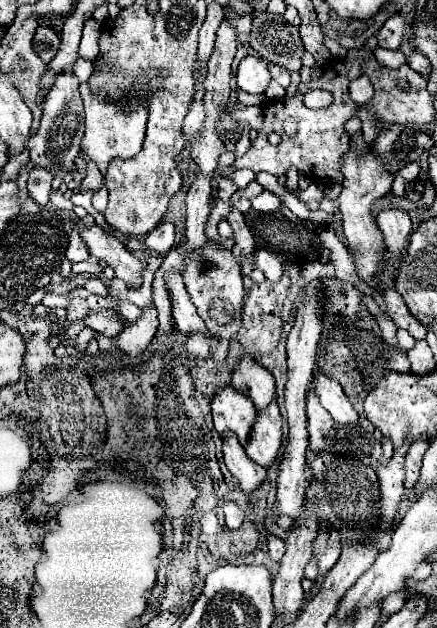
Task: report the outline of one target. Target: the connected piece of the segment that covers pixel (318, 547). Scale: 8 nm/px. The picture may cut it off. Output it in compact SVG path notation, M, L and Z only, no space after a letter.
M323 532L315 538L313 558L317 560L319 576L325 576L335 566L339 554L341 554L341 544L337 532Z

